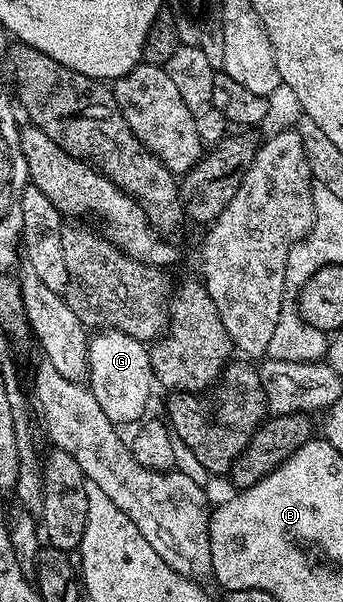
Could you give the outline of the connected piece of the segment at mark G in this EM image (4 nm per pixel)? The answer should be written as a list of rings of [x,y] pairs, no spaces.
[[[100,330],[89,340],[88,365],[90,391],[108,419],[118,425],[140,422],[145,417],[153,386],[153,366],[146,344],[119,330]]]

